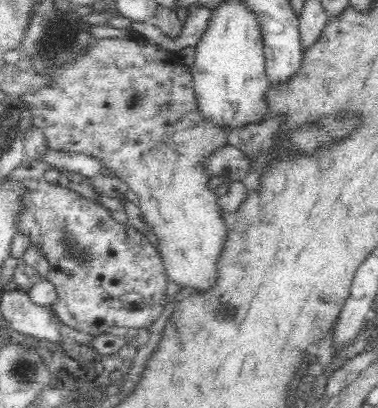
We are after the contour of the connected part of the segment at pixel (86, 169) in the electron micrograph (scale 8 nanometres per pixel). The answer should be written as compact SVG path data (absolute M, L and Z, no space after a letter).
M50 148L43 154L43 162L59 171L70 171L88 178L100 174L100 170L105 168L102 161L93 156Z

